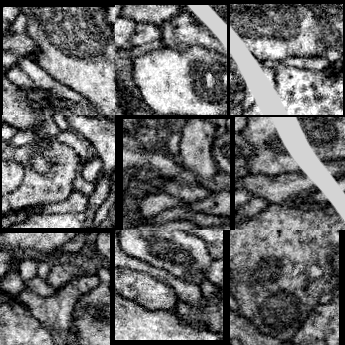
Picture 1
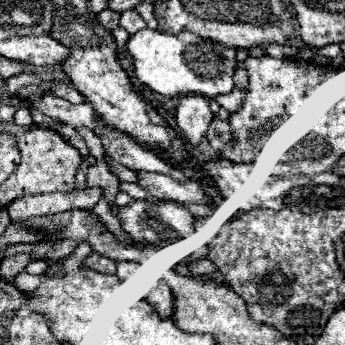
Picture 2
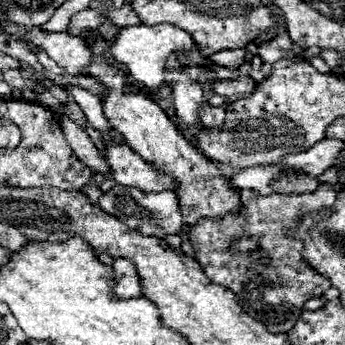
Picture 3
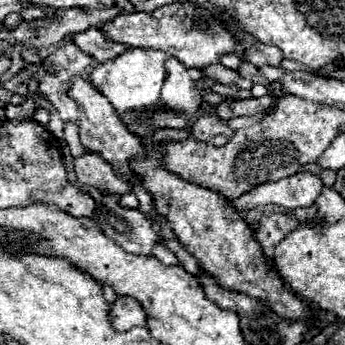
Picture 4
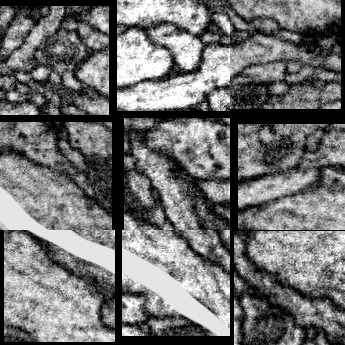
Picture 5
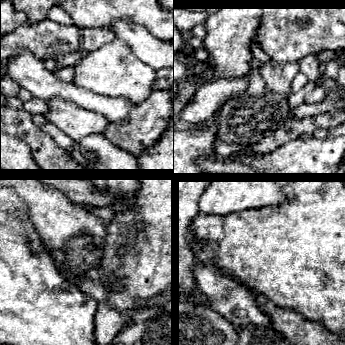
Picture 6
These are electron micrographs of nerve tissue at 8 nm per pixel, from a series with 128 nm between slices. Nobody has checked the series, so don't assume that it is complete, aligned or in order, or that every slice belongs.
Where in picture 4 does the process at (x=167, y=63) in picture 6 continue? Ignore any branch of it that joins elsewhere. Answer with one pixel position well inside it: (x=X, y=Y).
(x=178, y=92)

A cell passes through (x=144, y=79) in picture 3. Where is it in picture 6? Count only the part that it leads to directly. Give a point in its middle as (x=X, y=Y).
(x=113, y=72)

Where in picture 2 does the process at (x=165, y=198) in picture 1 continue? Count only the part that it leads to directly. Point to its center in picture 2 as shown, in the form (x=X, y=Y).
(x=128, y=176)

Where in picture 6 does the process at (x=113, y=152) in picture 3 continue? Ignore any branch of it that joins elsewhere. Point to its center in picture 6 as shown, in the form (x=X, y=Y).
(x=74, y=120)

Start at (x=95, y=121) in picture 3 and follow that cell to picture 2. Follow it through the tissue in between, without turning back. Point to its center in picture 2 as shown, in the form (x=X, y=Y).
(x=122, y=149)

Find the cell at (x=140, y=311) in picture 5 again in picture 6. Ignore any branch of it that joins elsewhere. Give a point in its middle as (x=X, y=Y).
(x=108, y=323)

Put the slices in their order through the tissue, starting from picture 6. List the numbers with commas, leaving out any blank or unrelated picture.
6, 5, 4, 3, 2, 1

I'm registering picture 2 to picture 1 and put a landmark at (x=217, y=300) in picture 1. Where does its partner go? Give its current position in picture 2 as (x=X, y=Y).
(x=233, y=305)

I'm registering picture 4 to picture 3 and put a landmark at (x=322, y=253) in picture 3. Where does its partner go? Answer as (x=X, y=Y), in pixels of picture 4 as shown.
(x=329, y=274)

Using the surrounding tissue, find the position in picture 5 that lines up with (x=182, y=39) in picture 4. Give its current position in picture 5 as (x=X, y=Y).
(x=196, y=9)

